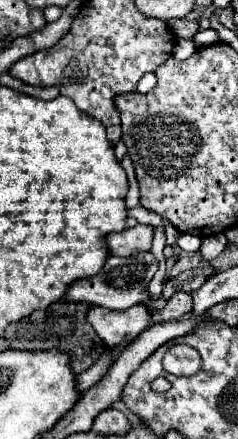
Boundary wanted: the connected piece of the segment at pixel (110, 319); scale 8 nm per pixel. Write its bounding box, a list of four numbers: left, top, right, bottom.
[89,304,153,346]

